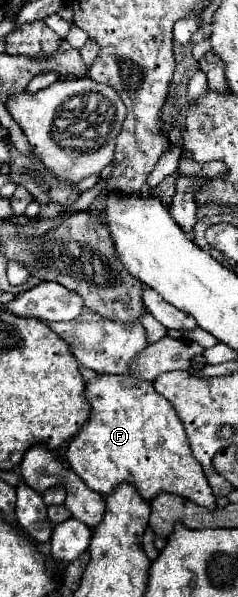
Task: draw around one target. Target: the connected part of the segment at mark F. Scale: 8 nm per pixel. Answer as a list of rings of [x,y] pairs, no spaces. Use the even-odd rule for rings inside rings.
[[[96,373],[96,379],[86,381],[84,397],[90,403],[92,413],[80,433],[70,439],[66,461],[88,487],[100,495],[108,495],[112,487],[128,481],[136,485],[138,493],[146,501],[168,491],[202,507],[216,507],[216,497],[212,495],[200,463],[190,451],[180,417],[168,399],[156,393],[152,381],[144,381],[134,375]]]

